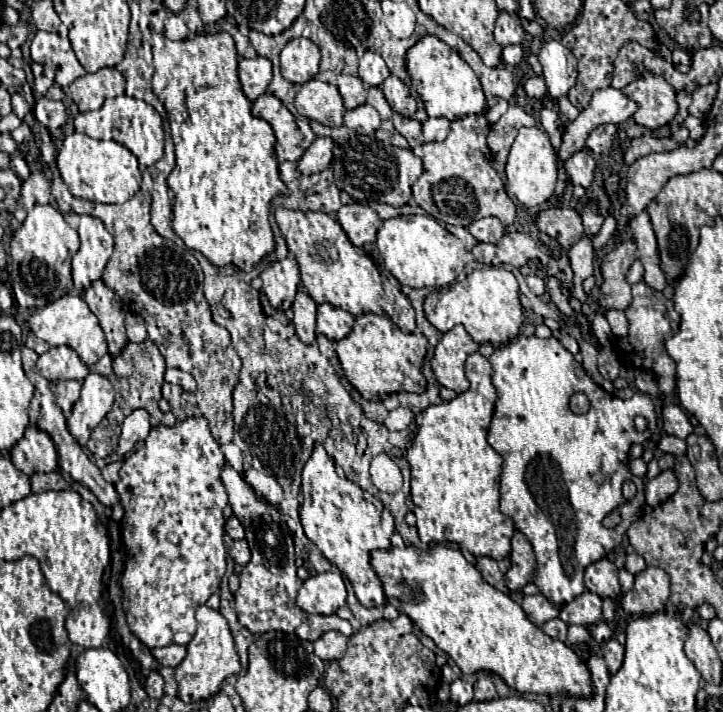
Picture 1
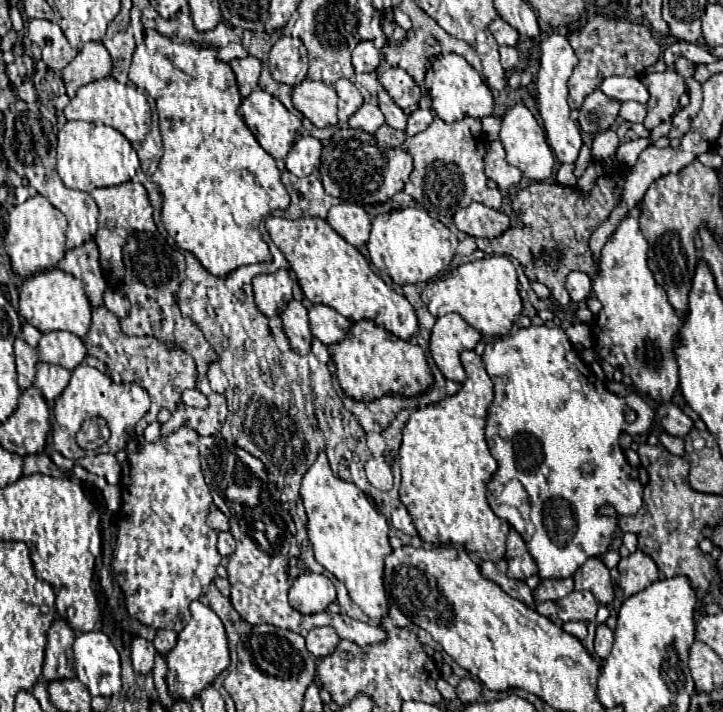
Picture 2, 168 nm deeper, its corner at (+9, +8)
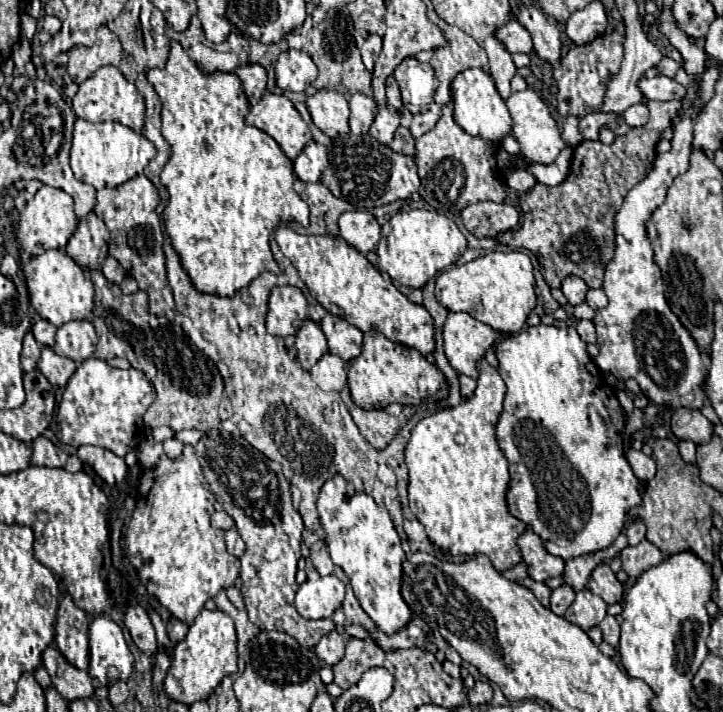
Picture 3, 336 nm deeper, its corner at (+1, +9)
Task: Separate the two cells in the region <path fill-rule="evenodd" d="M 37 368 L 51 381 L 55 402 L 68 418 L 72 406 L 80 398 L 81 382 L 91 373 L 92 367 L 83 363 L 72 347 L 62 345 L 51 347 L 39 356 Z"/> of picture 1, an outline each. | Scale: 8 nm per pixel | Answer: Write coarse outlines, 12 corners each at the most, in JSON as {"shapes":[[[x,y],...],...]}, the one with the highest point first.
{"shapes":[[[51,347],[37,368],[48,381],[83,382],[92,367],[72,347]],[[51,381],[55,402],[67,418],[80,398],[81,382]]]}

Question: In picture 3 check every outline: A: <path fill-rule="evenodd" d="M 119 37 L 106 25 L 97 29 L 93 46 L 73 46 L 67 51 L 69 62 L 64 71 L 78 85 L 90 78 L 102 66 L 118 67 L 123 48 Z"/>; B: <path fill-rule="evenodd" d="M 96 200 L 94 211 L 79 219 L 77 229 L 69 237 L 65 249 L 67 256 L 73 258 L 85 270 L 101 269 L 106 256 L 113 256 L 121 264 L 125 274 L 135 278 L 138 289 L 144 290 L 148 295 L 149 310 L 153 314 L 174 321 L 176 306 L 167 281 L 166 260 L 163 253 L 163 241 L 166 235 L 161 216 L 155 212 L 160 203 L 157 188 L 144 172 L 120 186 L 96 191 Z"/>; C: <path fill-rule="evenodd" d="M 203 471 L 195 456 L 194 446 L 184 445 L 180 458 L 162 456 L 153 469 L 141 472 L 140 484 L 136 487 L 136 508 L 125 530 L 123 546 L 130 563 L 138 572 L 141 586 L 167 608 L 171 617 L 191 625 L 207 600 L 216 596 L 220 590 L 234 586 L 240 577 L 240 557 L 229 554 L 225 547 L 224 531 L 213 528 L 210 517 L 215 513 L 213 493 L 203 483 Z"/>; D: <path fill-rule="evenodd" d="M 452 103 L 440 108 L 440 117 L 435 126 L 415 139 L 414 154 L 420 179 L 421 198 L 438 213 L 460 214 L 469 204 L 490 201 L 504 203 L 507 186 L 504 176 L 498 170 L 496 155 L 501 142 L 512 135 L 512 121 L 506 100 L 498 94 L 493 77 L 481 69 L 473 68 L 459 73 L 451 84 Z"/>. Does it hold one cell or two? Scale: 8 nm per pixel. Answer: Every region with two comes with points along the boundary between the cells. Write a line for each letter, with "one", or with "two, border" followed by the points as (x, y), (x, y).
A: one
B: two, border (94, 211), (104, 222), (109, 233), (107, 243), (108, 254)
C: one
D: two, border (452, 103), (453, 118), (457, 124), (472, 135), (488, 139), (498, 146)

